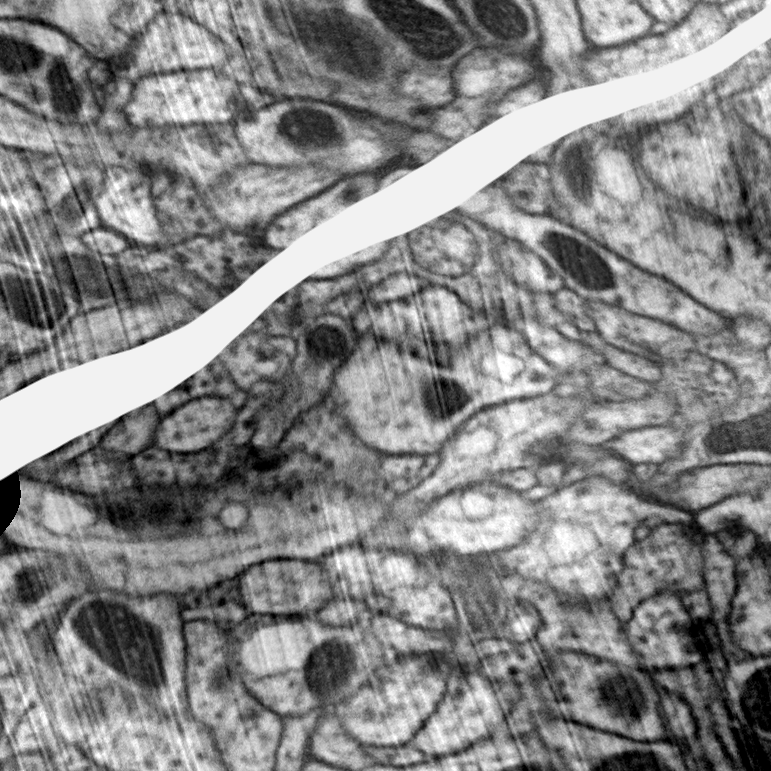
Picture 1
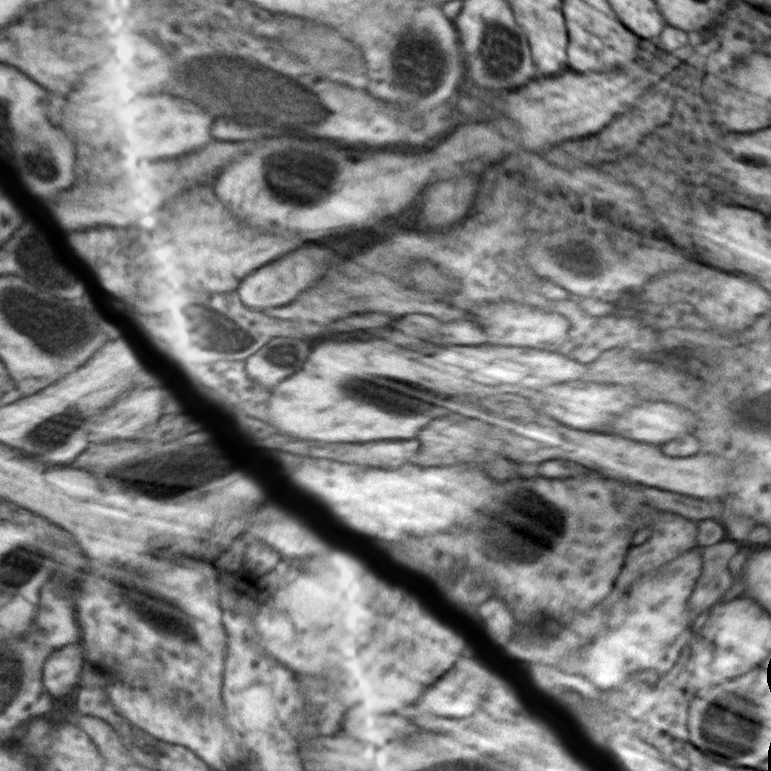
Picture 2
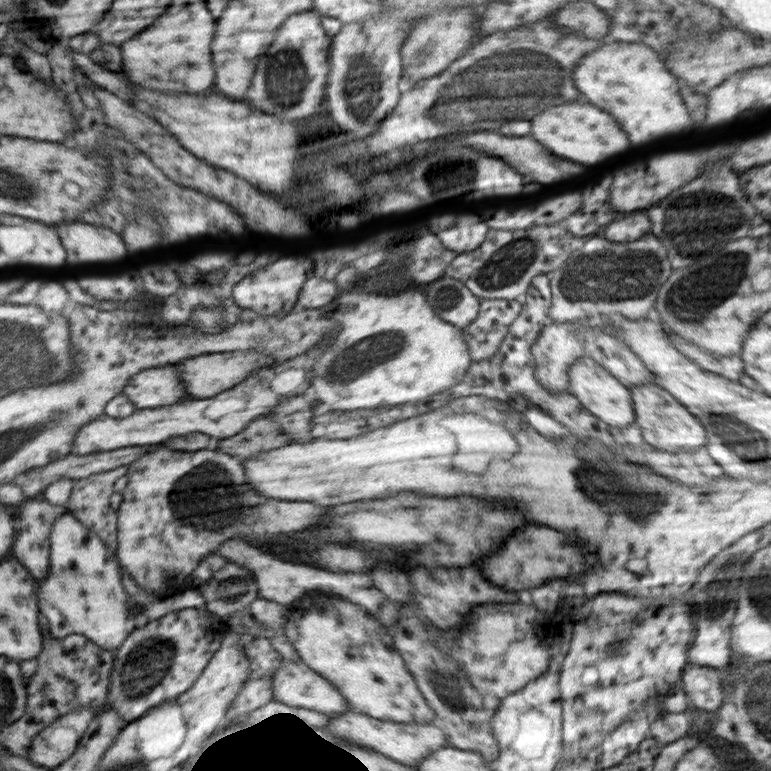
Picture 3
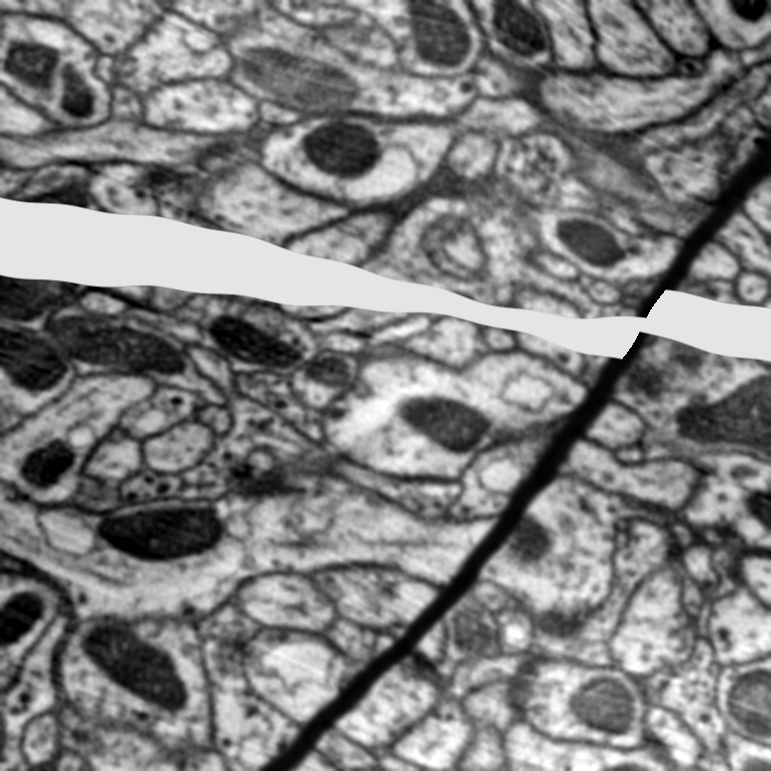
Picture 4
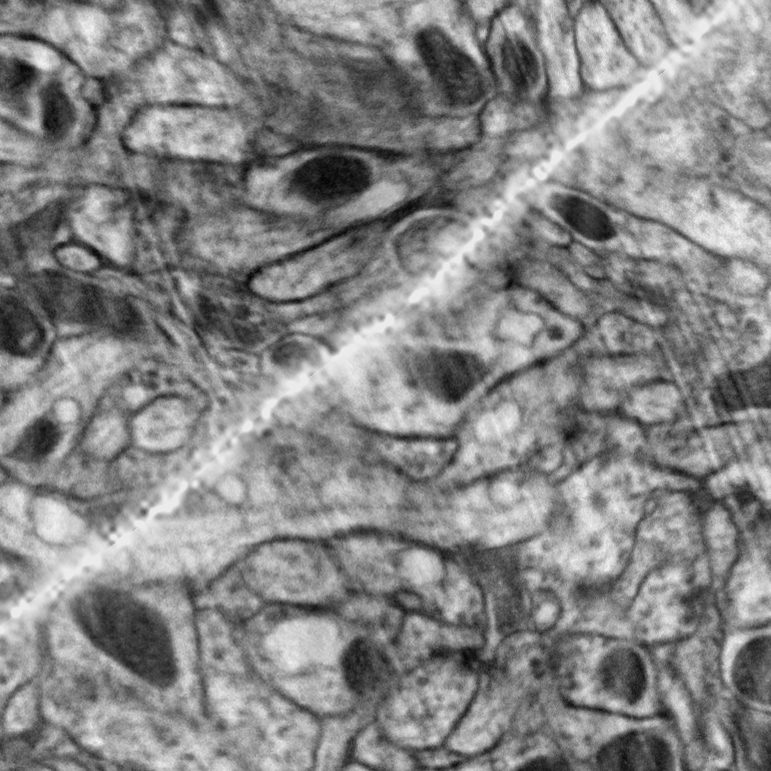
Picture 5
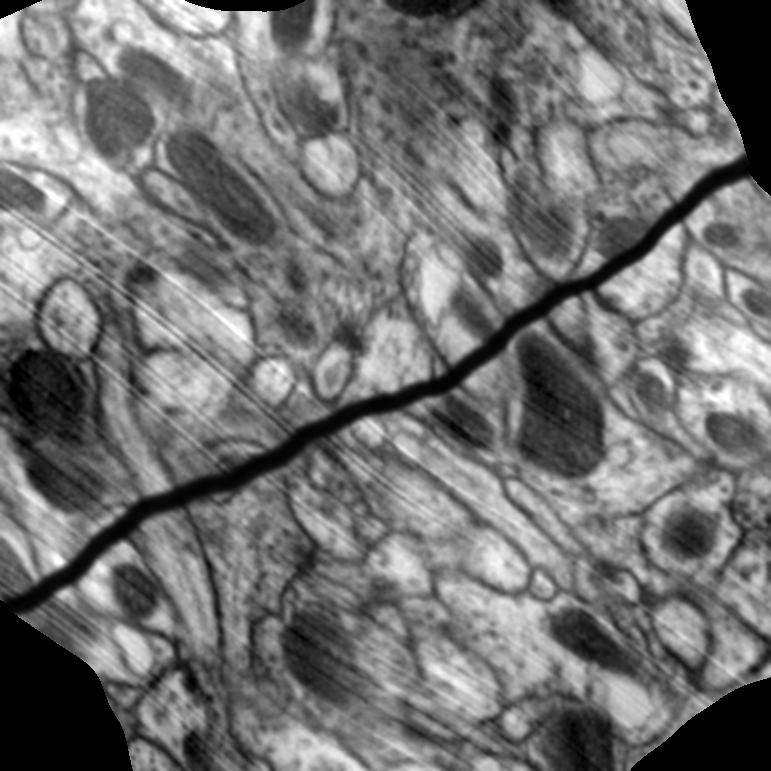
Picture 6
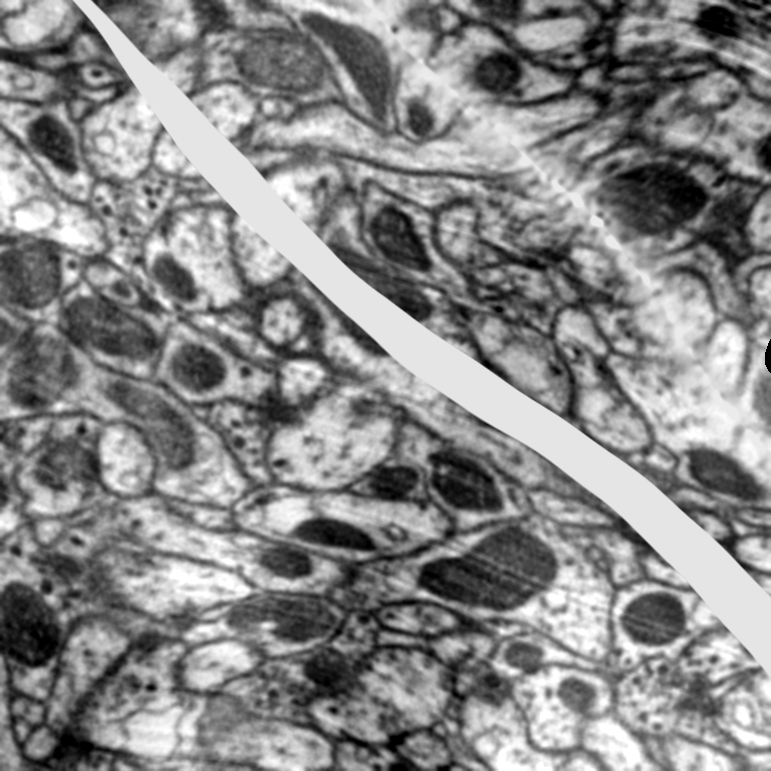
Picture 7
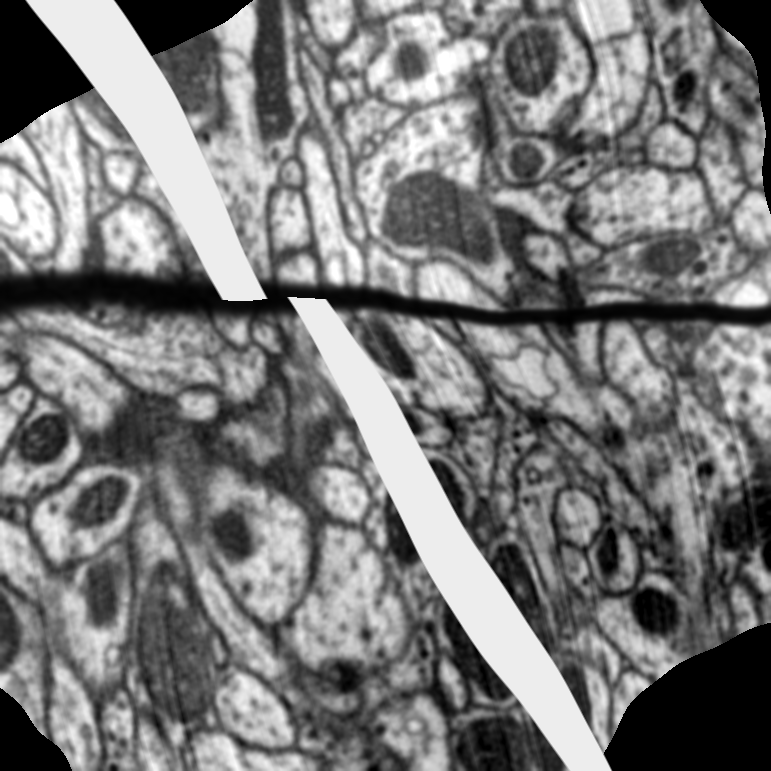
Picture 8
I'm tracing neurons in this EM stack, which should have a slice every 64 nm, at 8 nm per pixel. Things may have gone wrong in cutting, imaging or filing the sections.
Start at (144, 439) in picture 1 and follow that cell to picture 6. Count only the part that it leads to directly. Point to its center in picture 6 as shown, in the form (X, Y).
(313, 96)

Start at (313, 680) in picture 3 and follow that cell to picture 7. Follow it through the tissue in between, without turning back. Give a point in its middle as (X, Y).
(428, 752)

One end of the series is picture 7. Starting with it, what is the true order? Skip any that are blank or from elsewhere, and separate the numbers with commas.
7, 6, 8, 3, 2, 4, 5, 1

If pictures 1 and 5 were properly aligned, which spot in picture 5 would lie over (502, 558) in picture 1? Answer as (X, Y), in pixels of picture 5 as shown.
(529, 549)

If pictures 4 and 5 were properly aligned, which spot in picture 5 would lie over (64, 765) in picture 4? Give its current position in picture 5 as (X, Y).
(46, 734)

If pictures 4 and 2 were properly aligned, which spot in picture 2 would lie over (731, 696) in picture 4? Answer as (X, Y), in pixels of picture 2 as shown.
(702, 718)

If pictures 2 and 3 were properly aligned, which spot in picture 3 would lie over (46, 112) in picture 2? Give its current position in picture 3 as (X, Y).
(699, 116)

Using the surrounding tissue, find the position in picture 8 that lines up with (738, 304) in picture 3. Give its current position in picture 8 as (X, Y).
(596, 724)

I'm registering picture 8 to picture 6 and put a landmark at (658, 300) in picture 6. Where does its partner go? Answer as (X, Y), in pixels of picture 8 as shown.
(616, 179)

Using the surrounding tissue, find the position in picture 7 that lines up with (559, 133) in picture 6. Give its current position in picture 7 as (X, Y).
(203, 667)

